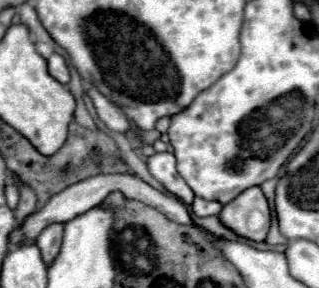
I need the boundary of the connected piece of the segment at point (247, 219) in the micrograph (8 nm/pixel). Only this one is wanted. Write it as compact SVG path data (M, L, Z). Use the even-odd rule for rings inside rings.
M259 186L247 188L247 192L241 192L235 200L231 200L231 204L223 206L221 222L243 238L263 242L271 226L269 204L267 198L263 198L265 196Z

